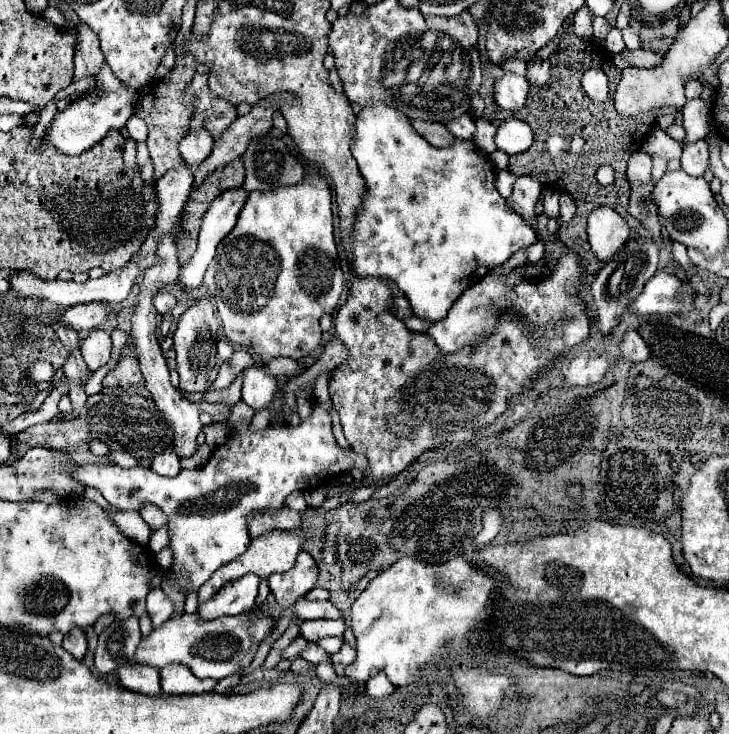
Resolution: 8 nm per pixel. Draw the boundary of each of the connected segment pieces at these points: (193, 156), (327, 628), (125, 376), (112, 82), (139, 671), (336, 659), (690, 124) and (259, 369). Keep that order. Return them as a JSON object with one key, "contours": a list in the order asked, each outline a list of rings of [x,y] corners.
{"contours":[[[[202,127],[202,129],[196,129],[196,131],[190,131],[178,145],[178,151],[180,155],[184,157],[184,161],[194,167],[194,165],[200,165],[212,151],[214,147],[214,137]]],[[[316,619],[316,621],[306,621],[300,625],[300,635],[306,641],[320,641],[324,637],[342,637],[344,633],[344,621],[336,619],[336,621],[328,621],[328,619]]],[[[124,357],[116,365],[116,369],[112,369],[104,377],[104,383],[106,383],[106,387],[118,387],[118,385],[126,385],[126,383],[132,383],[132,385],[144,383],[144,377],[140,373],[140,367],[138,367],[136,357]]],[[[104,63],[104,67],[100,67],[100,71],[98,71],[98,75],[96,75],[96,83],[98,83],[100,87],[108,87],[108,89],[120,87],[120,81],[114,77],[112,69],[108,69],[108,63]]],[[[124,665],[116,673],[120,685],[130,691],[146,695],[164,695],[158,683],[158,669],[146,669],[146,665]]],[[[346,643],[342,645],[342,649],[338,653],[332,655],[332,663],[334,663],[334,669],[336,669],[338,677],[344,677],[344,669],[354,661],[354,657],[356,657],[356,651]]],[[[700,97],[688,99],[686,105],[682,107],[682,113],[684,113],[682,127],[686,131],[686,139],[682,143],[682,147],[684,147],[684,145],[690,145],[690,143],[704,139],[710,131],[712,119],[710,119],[710,105],[704,103]]],[[[254,361],[244,369],[242,379],[242,401],[252,409],[264,407],[276,391],[276,377],[264,369],[262,361]]]]}

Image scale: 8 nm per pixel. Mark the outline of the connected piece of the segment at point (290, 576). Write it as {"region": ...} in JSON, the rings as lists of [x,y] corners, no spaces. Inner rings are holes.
{"region":[[[302,551],[296,559],[296,565],[288,573],[280,573],[280,575],[274,573],[268,579],[268,585],[280,607],[292,609],[294,603],[302,599],[316,585],[316,579],[318,579],[316,563],[306,551]]]}

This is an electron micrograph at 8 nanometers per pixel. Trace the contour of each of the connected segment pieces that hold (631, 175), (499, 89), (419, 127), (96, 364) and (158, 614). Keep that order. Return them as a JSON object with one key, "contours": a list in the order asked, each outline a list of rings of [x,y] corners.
{"contours":[[[[636,151],[628,161],[626,177],[630,183],[647,183],[651,179],[652,159],[644,151]]],[[[504,73],[504,77],[494,81],[494,101],[502,109],[518,111],[526,103],[528,89],[530,89],[530,85],[528,85],[526,77],[516,75],[516,73]]],[[[412,119],[410,123],[412,123],[414,131],[434,147],[448,147],[454,141],[454,137],[448,133],[444,123],[430,123],[424,119]]],[[[102,329],[92,331],[92,333],[84,339],[80,351],[82,351],[82,357],[84,357],[86,365],[88,365],[88,369],[90,369],[90,371],[98,371],[98,369],[104,367],[104,365],[108,363],[108,359],[110,359],[110,351],[112,351],[110,333],[106,333],[106,331],[102,331]]],[[[152,589],[146,597],[146,611],[152,619],[152,625],[156,627],[172,617],[174,603],[168,599],[168,595],[162,589]]]]}

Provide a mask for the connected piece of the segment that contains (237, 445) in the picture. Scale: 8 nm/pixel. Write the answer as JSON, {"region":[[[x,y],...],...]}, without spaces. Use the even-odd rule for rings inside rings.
{"region":[[[316,401],[312,415],[298,427],[268,425],[258,431],[250,427],[234,429],[226,445],[214,449],[206,465],[182,469],[172,479],[160,477],[146,467],[124,469],[106,463],[84,463],[68,475],[84,487],[96,487],[118,511],[138,511],[142,503],[158,505],[168,515],[170,547],[174,551],[174,563],[166,579],[188,593],[198,591],[220,565],[238,559],[248,549],[250,515],[280,511],[290,493],[306,491],[308,487],[316,489],[332,477],[350,473],[354,467],[368,473],[366,457],[336,443],[330,411]]]}

